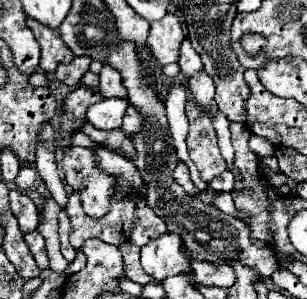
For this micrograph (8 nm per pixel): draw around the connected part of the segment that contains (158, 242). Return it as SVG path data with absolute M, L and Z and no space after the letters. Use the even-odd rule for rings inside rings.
M172 232L162 234L142 248L142 268L156 280L164 280L174 274L192 276L190 260L182 254L182 238Z

